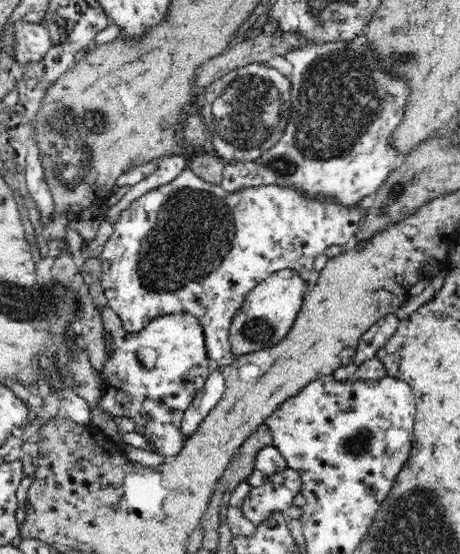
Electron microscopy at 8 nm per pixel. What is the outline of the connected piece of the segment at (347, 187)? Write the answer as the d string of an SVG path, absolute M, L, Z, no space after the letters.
M365 40L305 45L285 53L284 58L290 60L293 69L290 116L281 140L255 161L235 165L225 163L220 185L227 192L239 192L258 185L293 186L312 199L331 197L344 207L355 207L370 200L404 159L391 150L389 134L401 123L402 111L409 97L406 83L402 79L392 79L382 71L373 48Z

